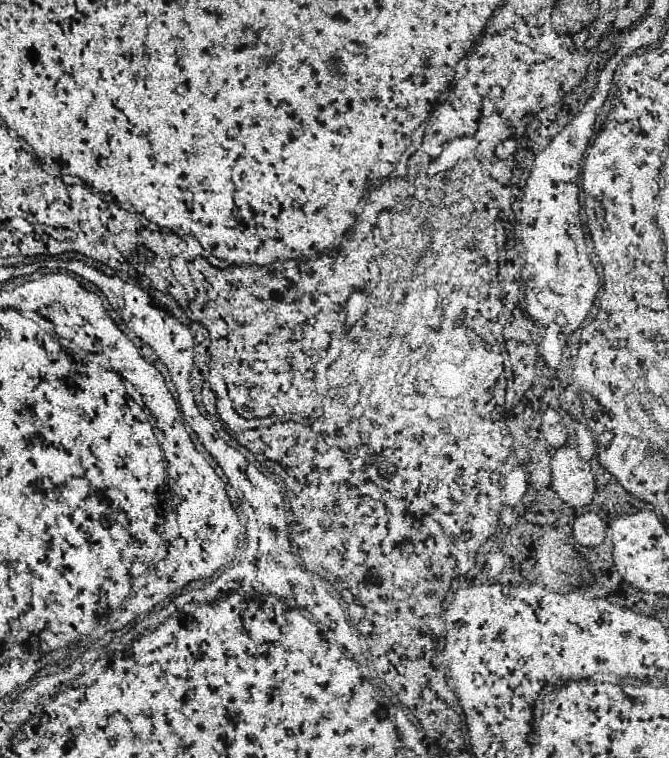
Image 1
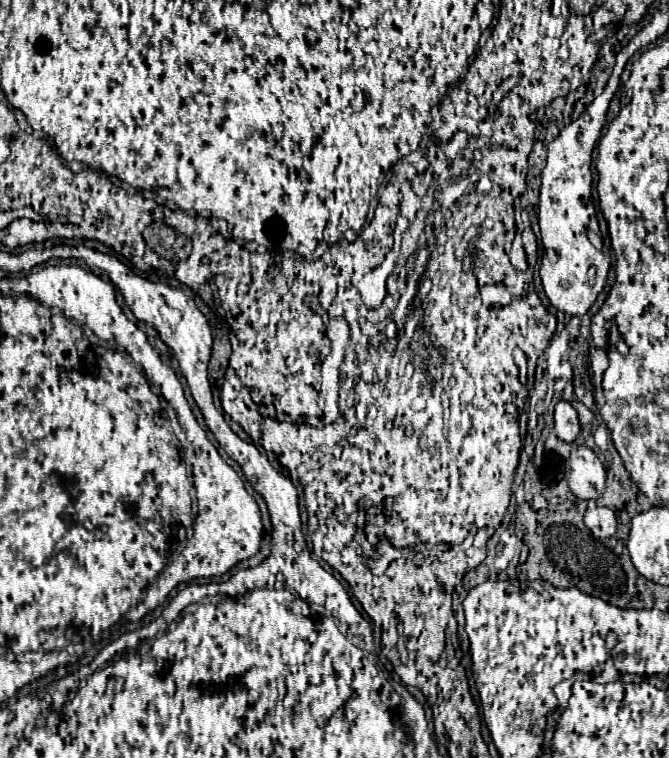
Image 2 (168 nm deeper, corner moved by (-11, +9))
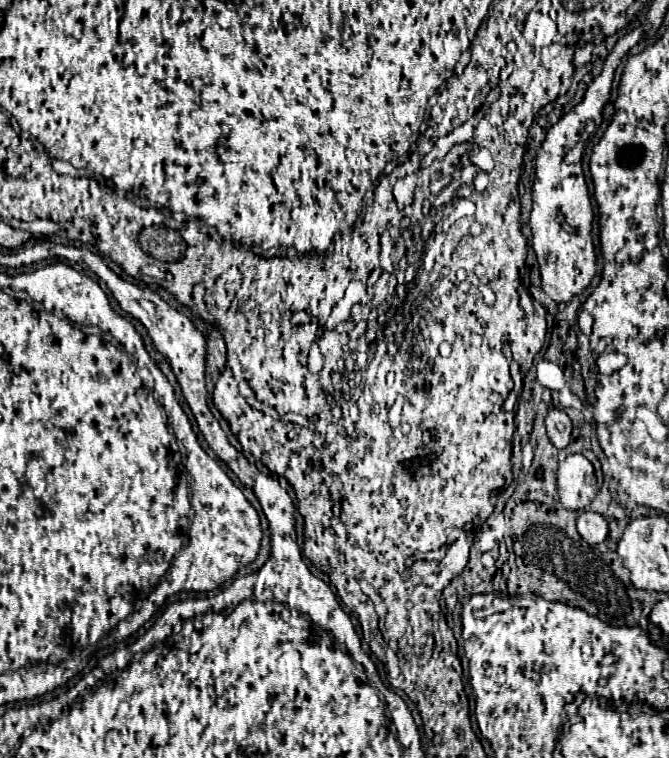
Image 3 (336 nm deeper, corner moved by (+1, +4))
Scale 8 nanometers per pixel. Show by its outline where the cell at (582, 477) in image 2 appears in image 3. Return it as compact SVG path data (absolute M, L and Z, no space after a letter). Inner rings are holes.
M569 454L557 472L559 502L567 510L585 510L597 494L591 462L583 454Z

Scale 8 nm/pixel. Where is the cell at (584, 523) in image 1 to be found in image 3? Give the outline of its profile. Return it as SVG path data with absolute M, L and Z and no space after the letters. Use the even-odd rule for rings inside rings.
M585 510L579 514L577 518L577 532L581 534L581 538L589 544L599 544L607 538L609 528L607 528L607 520L591 510Z

